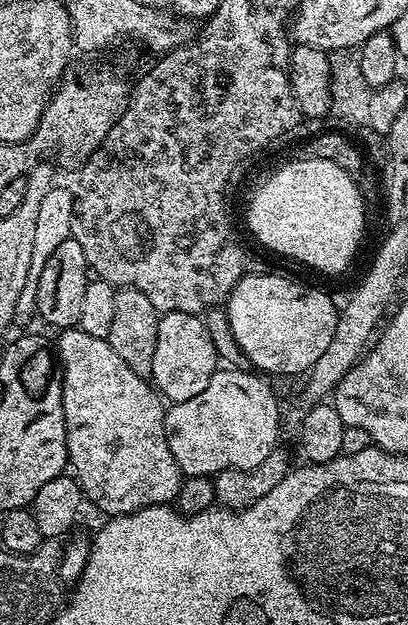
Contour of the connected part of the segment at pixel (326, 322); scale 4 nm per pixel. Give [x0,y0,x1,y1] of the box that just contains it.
[226,272,337,375]

